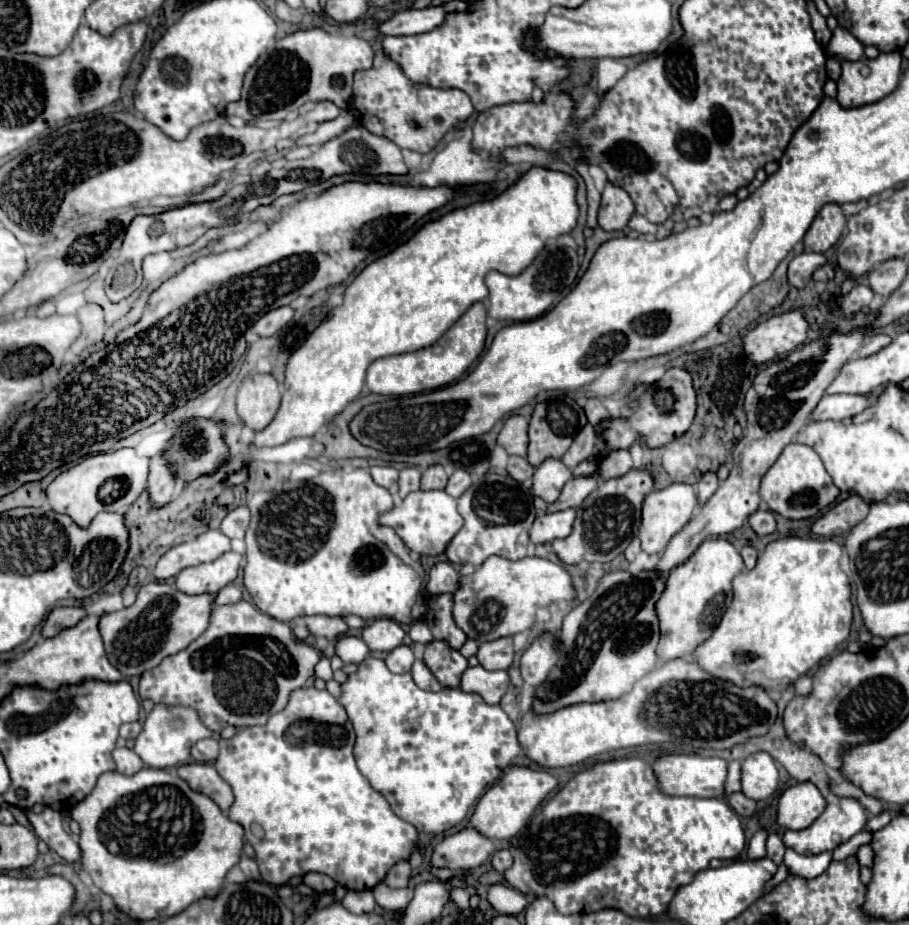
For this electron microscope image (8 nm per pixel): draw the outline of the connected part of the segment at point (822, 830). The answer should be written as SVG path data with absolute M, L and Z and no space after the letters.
M840 798L838 802L832 802L826 806L826 810L818 816L818 820L814 820L812 826L804 828L804 830L786 830L782 836L782 842L796 850L798 854L820 854L820 852L832 852L836 846L844 844L846 840L850 840L854 834L858 834L860 830L864 830L866 824L866 814L862 810L862 806L856 800L850 798Z

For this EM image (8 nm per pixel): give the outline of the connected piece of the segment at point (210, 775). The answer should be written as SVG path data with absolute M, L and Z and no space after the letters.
M186 764L178 768L178 774L190 784L190 788L210 796L222 808L222 812L228 812L234 802L232 788L220 778L214 764Z

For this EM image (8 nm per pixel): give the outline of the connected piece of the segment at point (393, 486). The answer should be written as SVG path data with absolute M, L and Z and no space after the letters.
M372 466L370 476L382 488L386 488L392 496L398 494L398 470L392 466Z

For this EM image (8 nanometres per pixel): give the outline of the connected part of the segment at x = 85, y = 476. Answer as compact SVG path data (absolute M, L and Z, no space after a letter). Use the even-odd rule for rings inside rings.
M122 448L116 452L108 452L108 454L98 454L98 456L90 456L86 460L82 460L80 464L76 464L74 468L62 472L46 490L50 506L60 512L60 514L68 514L78 526L88 526L92 522L92 518L98 512L124 512L146 488L146 480L148 480L148 468L150 468L150 460L148 458L140 458L136 454L134 448ZM110 480L126 480L128 488L126 494L118 494L118 498L110 504L106 504L100 496L98 490L100 486Z

